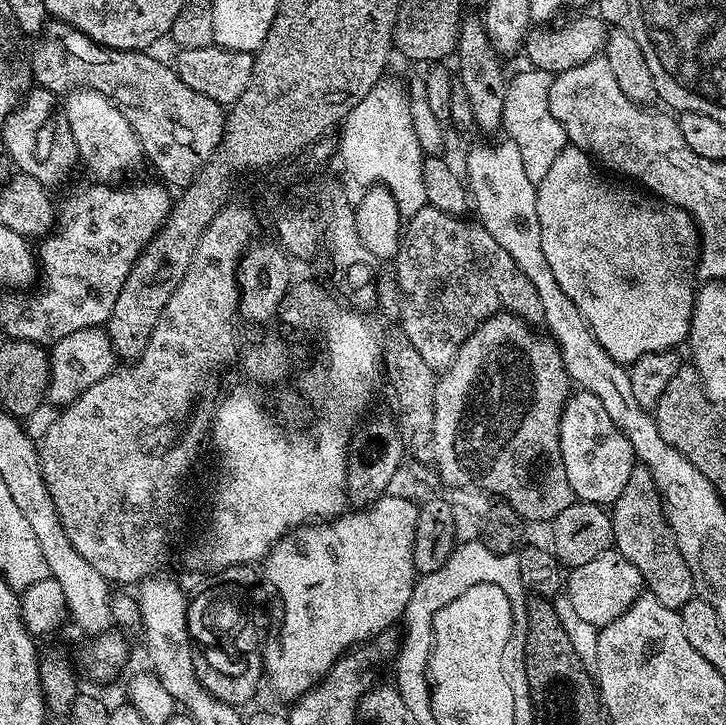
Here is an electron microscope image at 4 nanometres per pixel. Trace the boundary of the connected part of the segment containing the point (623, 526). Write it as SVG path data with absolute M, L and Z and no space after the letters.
M637 463L630 470L630 478L622 494L610 505L612 517L612 542L615 551L621 552L642 574L647 591L662 606L681 609L686 601L693 599L696 587L694 578L678 550L678 542L664 516L664 503L660 501L660 491L654 482L654 474L645 464Z

